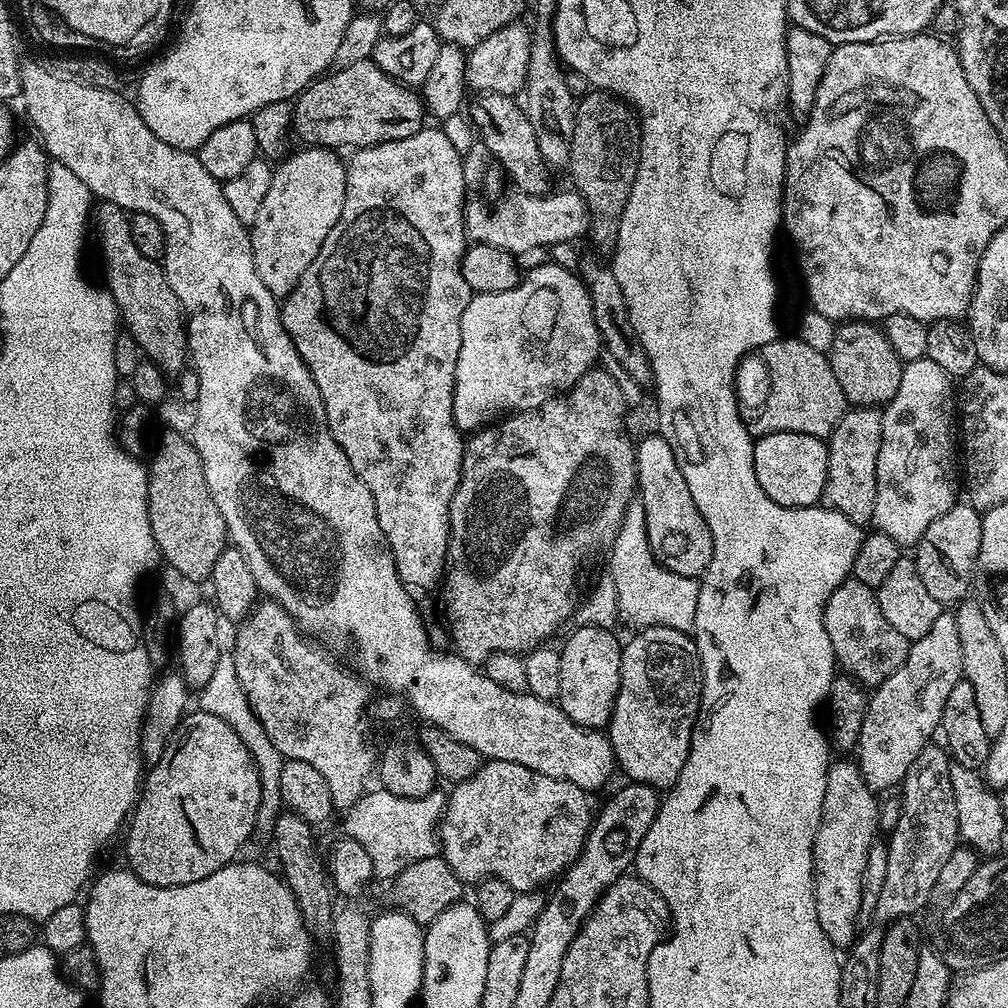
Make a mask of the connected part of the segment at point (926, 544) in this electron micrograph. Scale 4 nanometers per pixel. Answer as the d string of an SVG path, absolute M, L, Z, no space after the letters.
M957 502L927 527L915 547L914 559L922 582L942 606L959 603L971 589L978 550L981 548L983 515L967 502Z

